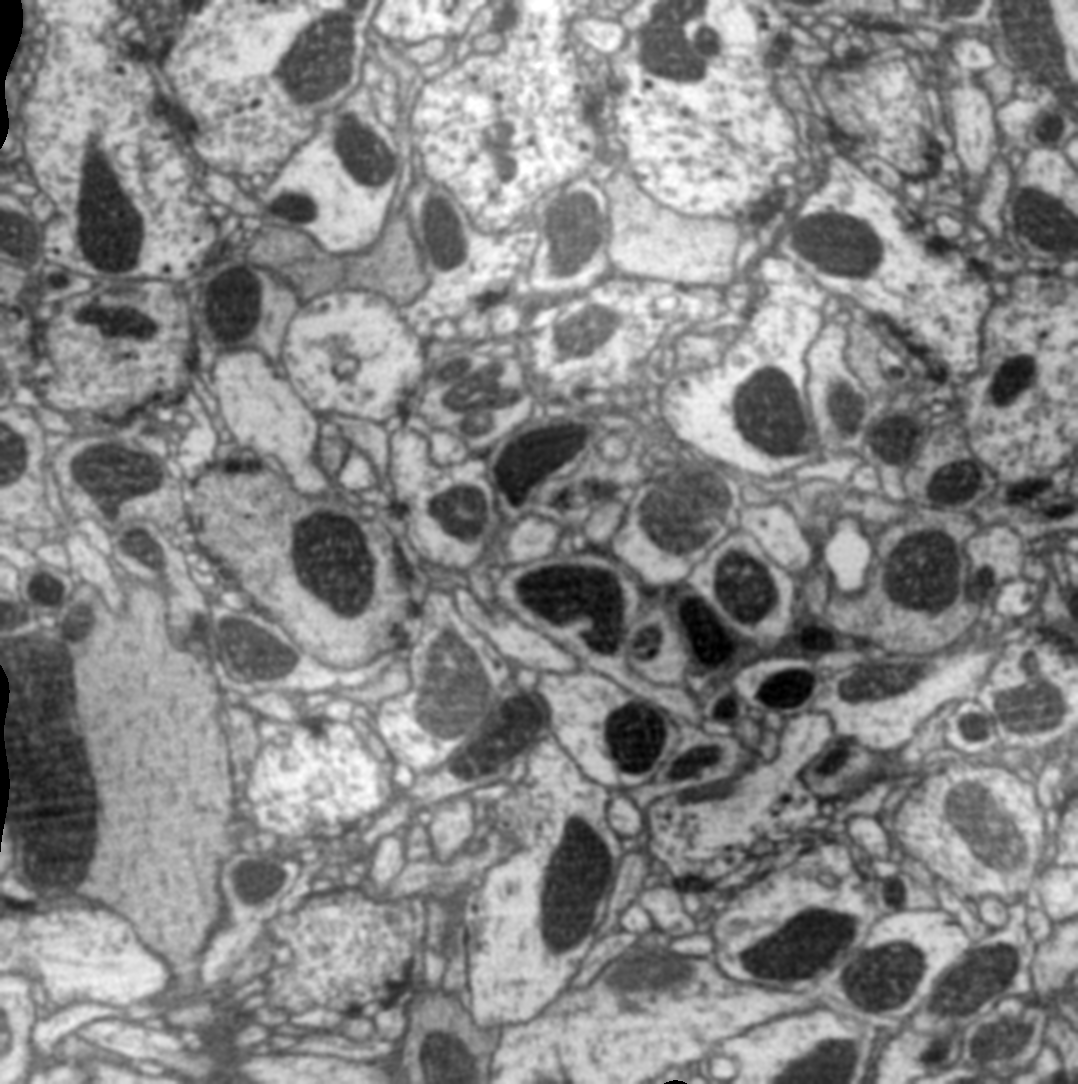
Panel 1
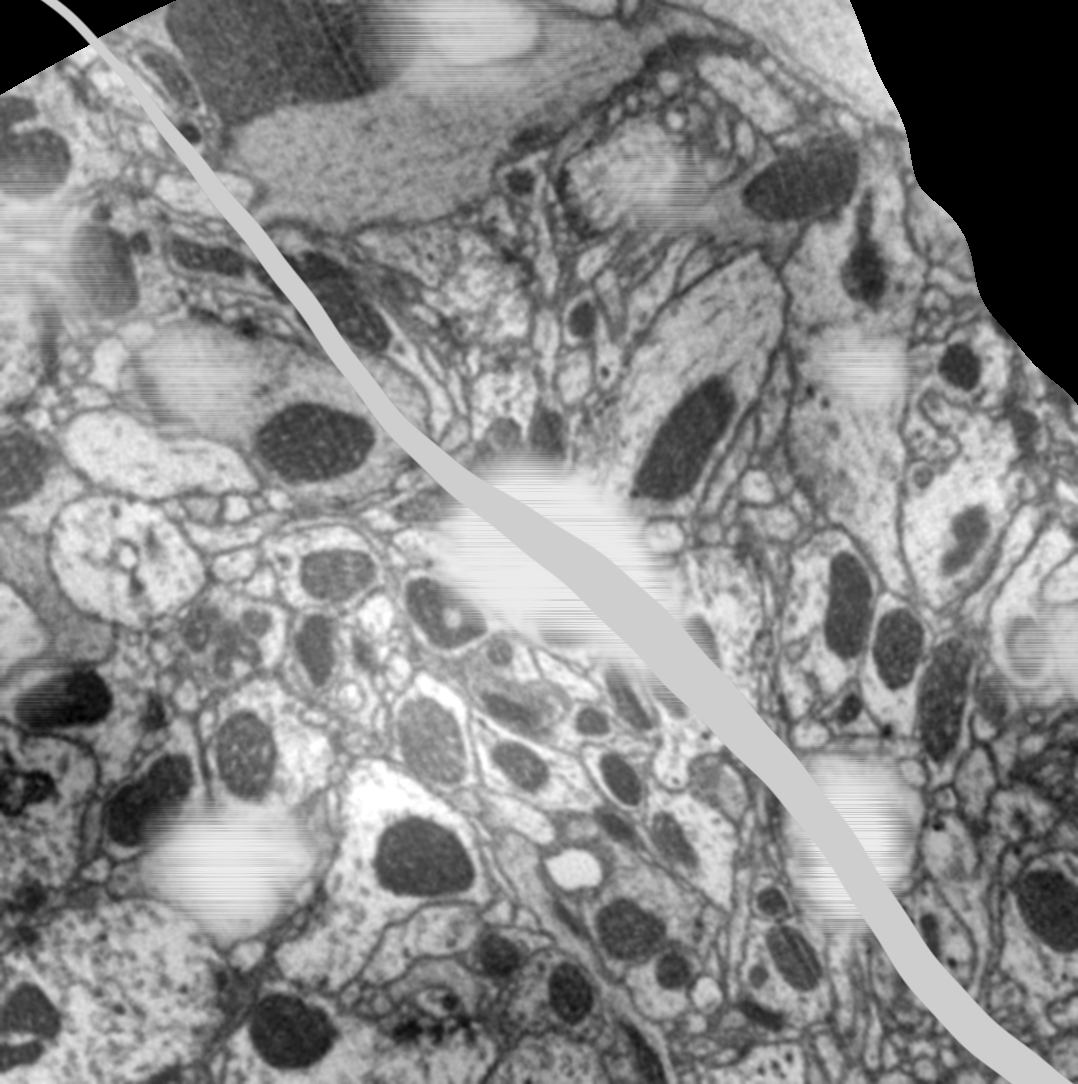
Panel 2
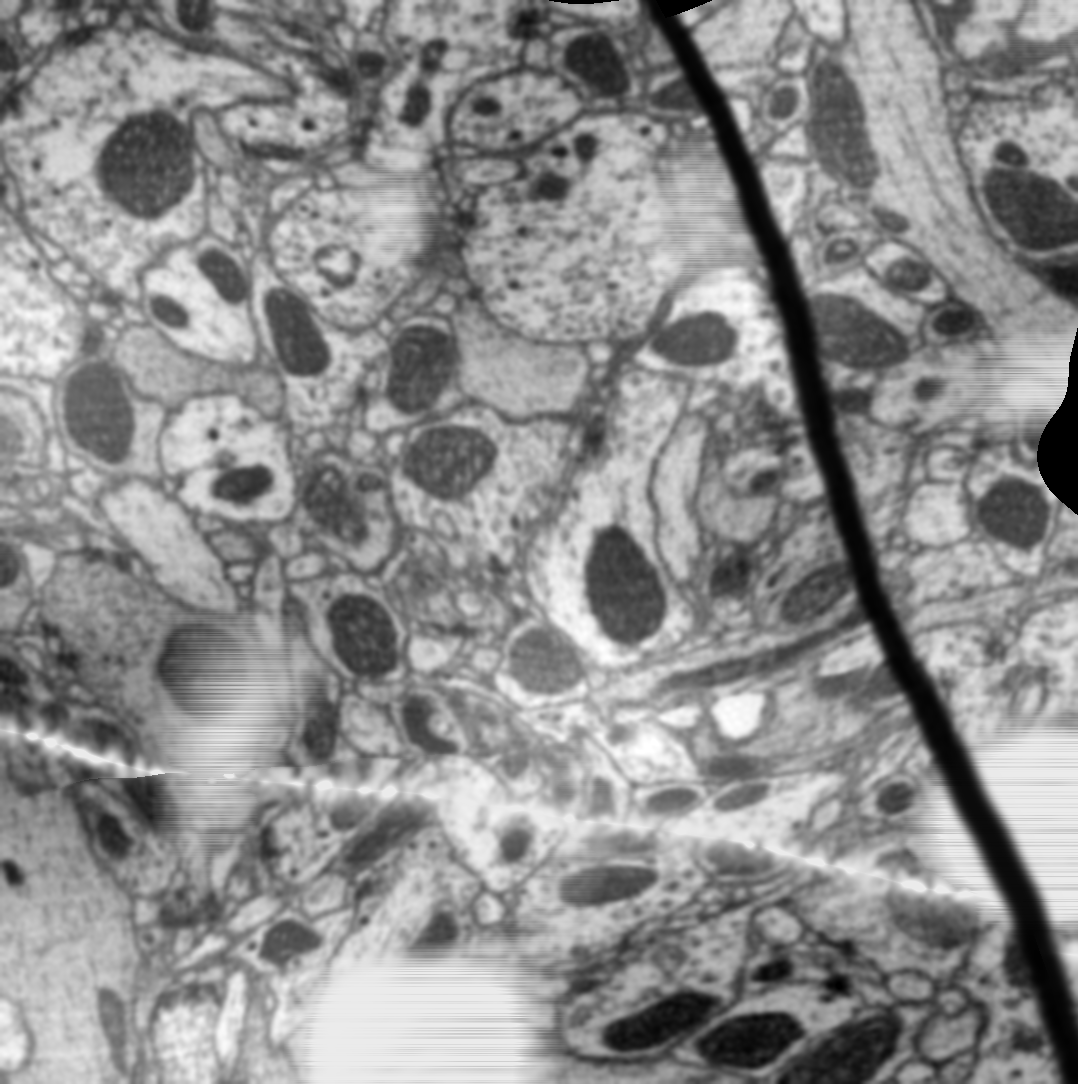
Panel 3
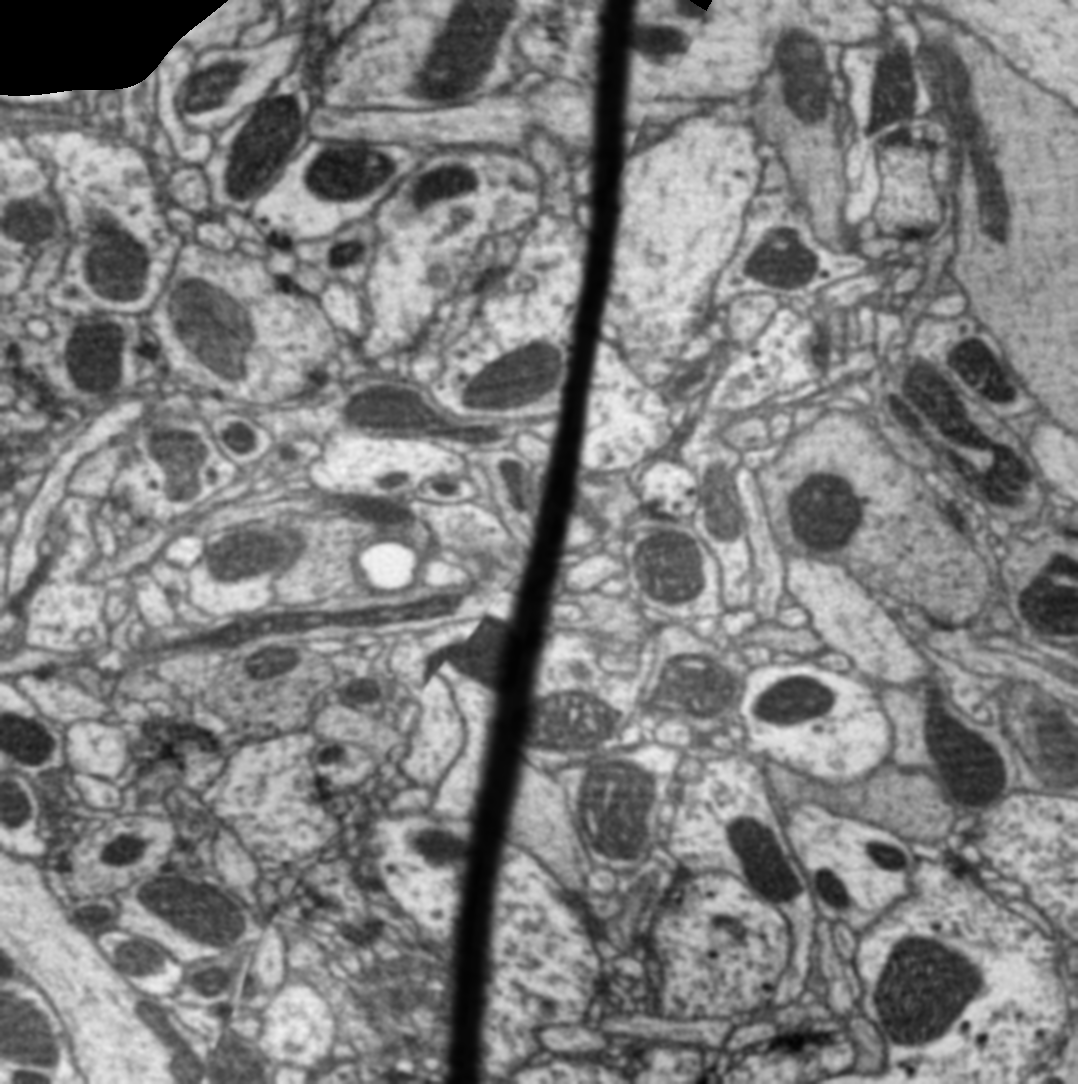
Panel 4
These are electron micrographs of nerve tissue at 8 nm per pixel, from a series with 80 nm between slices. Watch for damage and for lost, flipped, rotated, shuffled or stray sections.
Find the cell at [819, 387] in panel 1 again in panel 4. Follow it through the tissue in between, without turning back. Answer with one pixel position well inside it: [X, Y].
[436, 738]

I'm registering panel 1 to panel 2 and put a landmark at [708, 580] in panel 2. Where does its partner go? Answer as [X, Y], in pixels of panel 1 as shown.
[677, 840]

